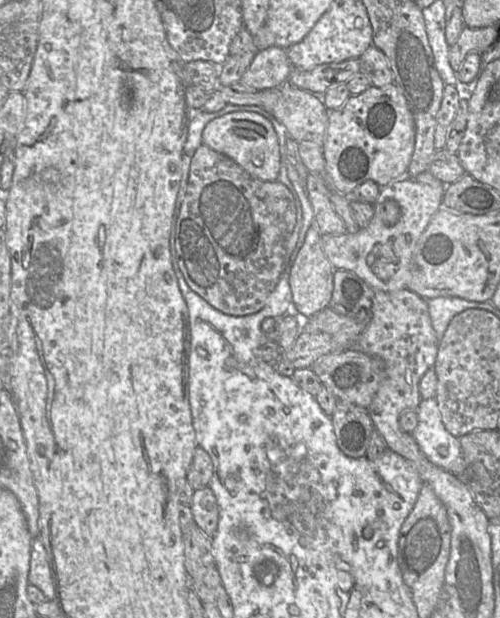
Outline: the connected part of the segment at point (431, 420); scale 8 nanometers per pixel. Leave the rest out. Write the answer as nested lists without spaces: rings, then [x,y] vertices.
[[[422,399],[417,407],[417,417],[418,422],[411,435],[421,452],[432,464],[451,473],[457,479],[463,480],[464,460],[460,440],[446,430],[436,399]]]

